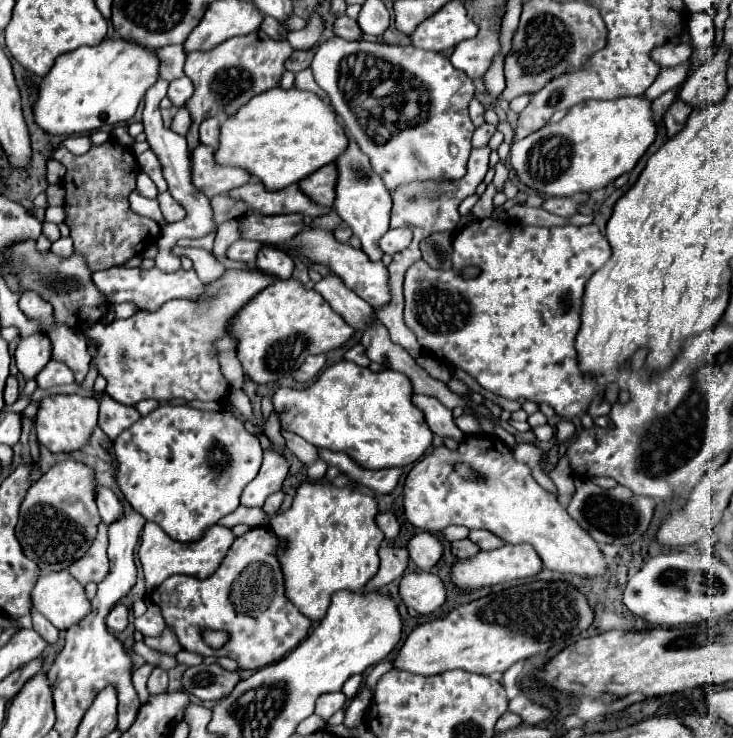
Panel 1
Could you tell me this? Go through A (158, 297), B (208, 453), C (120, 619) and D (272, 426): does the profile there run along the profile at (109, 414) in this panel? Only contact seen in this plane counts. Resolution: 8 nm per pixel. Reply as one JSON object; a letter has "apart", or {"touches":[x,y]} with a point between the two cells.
{"A":"apart","B":{"touches":[125,430]},"C":"apart","D":"apart"}

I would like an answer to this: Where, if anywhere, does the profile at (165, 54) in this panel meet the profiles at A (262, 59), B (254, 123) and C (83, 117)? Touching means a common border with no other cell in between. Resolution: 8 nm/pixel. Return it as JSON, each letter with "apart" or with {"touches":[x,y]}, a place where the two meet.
{"A":{"touches":[184,65]},"B":"apart","C":{"touches":[157,63]}}

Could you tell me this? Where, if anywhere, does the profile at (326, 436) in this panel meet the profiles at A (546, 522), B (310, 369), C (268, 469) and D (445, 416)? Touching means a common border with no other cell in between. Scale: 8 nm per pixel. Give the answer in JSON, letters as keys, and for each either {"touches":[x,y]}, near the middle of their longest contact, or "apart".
{"A":{"touches":[421,456]},"B":{"touches":[311,380]},"C":"apart","D":{"touches":[422,413]}}

